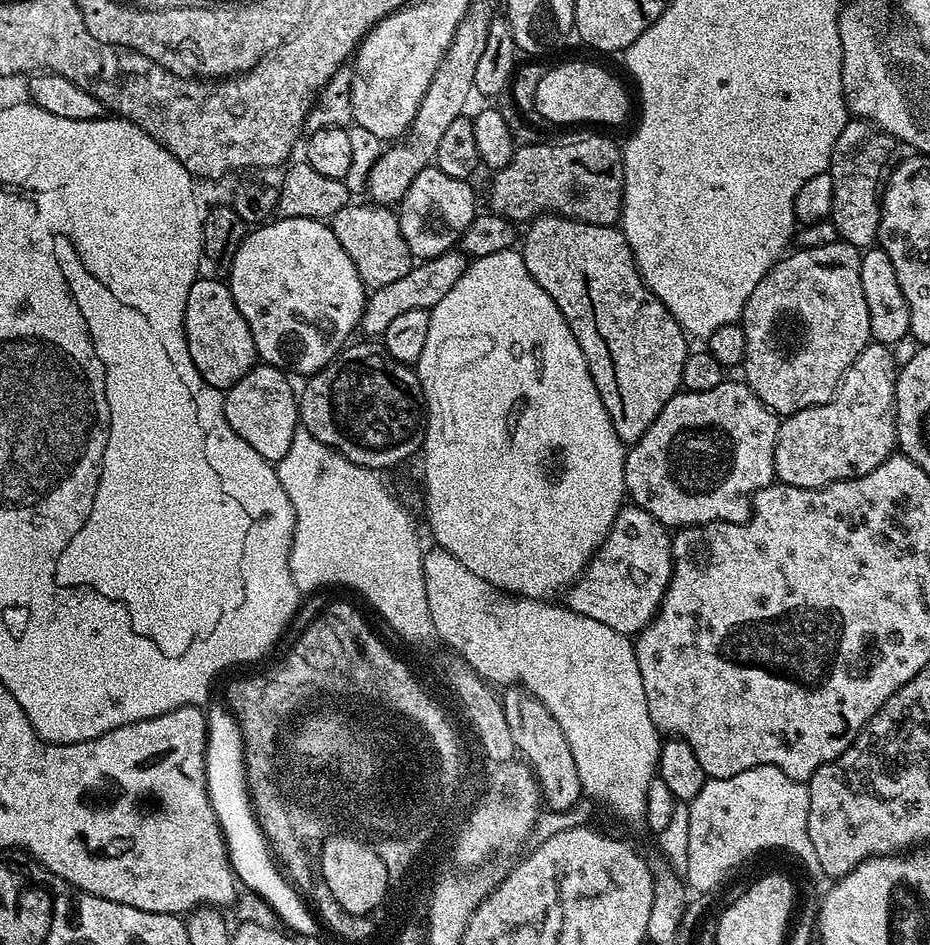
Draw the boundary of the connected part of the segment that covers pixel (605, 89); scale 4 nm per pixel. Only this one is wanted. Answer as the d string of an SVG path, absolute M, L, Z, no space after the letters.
M568 60L565 64L551 65L538 82L534 112L552 124L620 124L628 116L628 96L606 69L584 60Z

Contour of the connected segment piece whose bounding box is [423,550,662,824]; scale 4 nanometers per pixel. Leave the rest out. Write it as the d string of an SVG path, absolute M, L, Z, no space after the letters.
M435 550L425 551L424 557L424 581L426 582L426 602L430 606L430 618L439 633L447 637L447 647L456 652L455 655L465 660L477 674L489 685L497 686L519 686L525 692L529 692L534 698L542 702L548 713L552 715L554 722L566 736L566 742L570 746L570 754L574 756L574 766L578 766L578 778L583 795L600 804L605 804L616 816L629 820L632 824L640 824L646 814L646 792L653 777L657 775L660 762L660 745L662 743L661 733L656 731L650 712L646 706L646 690L642 686L642 674L638 670L638 658L633 641L623 636L618 630L610 630L610 626L602 626L602 622L594 622L594 618L579 616L577 612L565 610L563 607L550 608L546 602L537 602L527 598L517 598L512 594L505 594L501 589L495 588L490 582L478 578L474 570L466 570L458 558L454 558L449 552Z

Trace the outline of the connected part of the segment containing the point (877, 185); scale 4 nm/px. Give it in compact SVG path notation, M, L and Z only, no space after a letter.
M859 118L849 119L842 134L838 134L830 169L834 182L830 221L837 228L837 234L843 243L852 244L861 250L877 243L880 231L882 185L893 163L892 144L894 145L893 137L888 133L868 120Z

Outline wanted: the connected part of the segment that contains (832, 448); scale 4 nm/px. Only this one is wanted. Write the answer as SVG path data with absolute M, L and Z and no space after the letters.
M870 342L862 350L862 354L858 354L858 358L846 370L843 380L840 382L836 394L830 402L819 404L813 408L807 408L801 412L795 412L792 416L785 416L780 420L780 429L776 435L776 449L774 450L774 466L776 467L775 479L781 484L789 484L790 486L798 486L799 488L825 488L828 484L833 484L839 480L853 480L862 474L870 474L870 470L874 470L883 460L893 455L894 449L897 447L896 442L896 377L898 375L898 360L892 357L893 349L891 347Z

